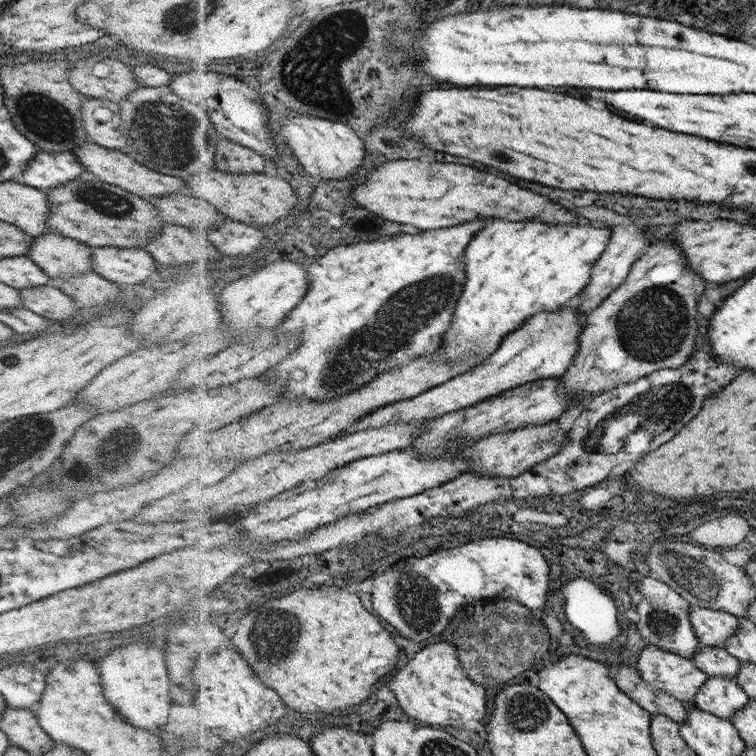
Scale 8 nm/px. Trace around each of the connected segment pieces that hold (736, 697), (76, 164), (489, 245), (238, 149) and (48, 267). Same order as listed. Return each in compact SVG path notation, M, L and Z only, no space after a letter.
M708 676L691 705L720 718L731 719L733 714L747 706L749 699L750 696L737 685L735 678Z
M38 149L23 176L16 180L43 191L83 175L85 168L73 151L54 154Z
M583 219L579 224L547 224L541 220L519 220L502 222L496 220L484 230L475 234L463 254L464 273L467 274L463 293L455 306L454 320L443 336L443 346L438 350L436 361L463 360L492 354L499 348L504 338L514 333L540 312L559 312L591 280L592 266L602 256L612 237L612 227L603 222L589 222Z
M222 137L217 150L217 168L234 174L256 174L268 166L266 157L257 150Z
M49 231L33 237L27 256L51 279L67 280L93 270L90 254L91 247L87 244Z

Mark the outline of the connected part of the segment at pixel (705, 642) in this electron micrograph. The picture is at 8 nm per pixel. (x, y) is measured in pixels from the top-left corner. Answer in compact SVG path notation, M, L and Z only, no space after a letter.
M690 606L689 618L703 646L724 647L724 643L734 637L740 625L739 617L722 612L721 609Z

